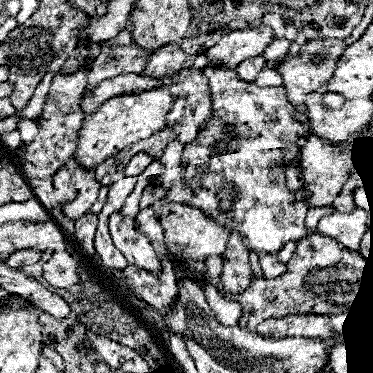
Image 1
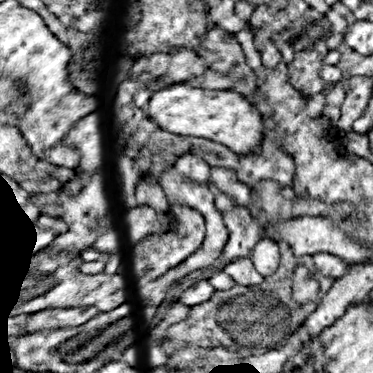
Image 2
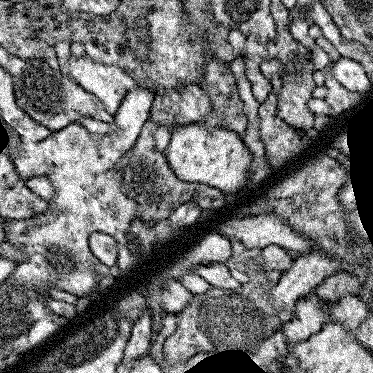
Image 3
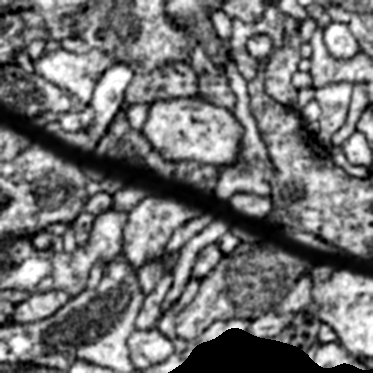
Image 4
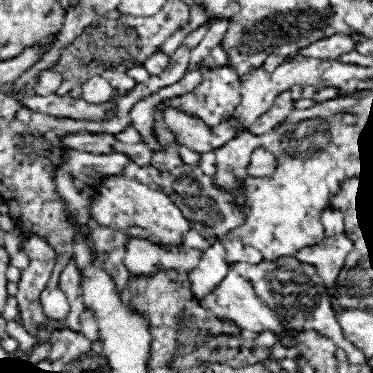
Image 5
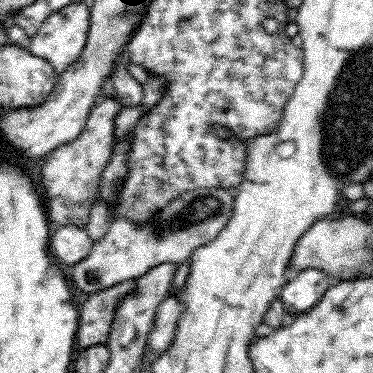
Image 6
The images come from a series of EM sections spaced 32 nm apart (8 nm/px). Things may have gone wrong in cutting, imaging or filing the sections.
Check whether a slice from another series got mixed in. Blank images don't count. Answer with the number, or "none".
6

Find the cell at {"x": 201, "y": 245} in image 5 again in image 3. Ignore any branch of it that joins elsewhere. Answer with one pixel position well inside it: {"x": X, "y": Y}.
{"x": 163, "y": 137}

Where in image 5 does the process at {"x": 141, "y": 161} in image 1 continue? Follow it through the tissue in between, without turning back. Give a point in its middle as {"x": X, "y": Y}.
{"x": 165, "y": 160}

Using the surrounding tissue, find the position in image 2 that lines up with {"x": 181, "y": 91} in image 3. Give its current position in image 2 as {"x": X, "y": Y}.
{"x": 173, "y": 56}

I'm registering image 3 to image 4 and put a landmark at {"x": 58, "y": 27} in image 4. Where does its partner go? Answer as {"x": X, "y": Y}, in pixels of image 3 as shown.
{"x": 83, "y": 31}

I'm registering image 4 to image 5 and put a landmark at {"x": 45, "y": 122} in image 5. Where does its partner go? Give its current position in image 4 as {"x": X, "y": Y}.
{"x": 288, "y": 224}

